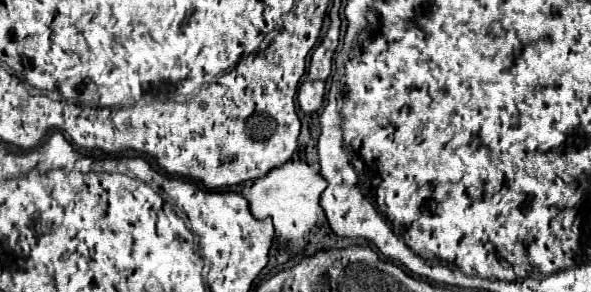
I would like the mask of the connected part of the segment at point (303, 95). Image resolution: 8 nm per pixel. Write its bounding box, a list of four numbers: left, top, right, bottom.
[297,80,325,114]

